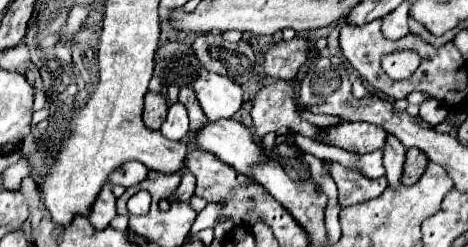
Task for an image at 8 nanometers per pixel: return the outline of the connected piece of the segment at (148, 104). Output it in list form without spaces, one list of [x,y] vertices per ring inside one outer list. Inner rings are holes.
[[[147,92],[145,96],[145,110],[143,110],[143,122],[149,130],[159,130],[163,120],[167,116],[167,104],[161,94]]]

